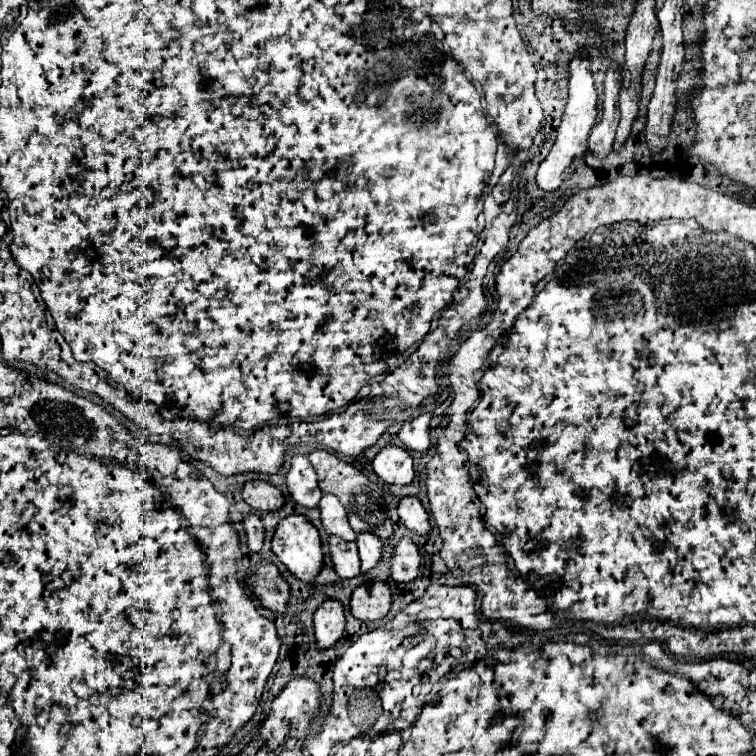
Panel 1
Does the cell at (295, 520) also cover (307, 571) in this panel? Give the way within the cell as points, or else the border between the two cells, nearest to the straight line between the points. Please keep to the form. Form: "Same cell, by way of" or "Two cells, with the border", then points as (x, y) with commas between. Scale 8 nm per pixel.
Same cell, by way of (303, 535)

